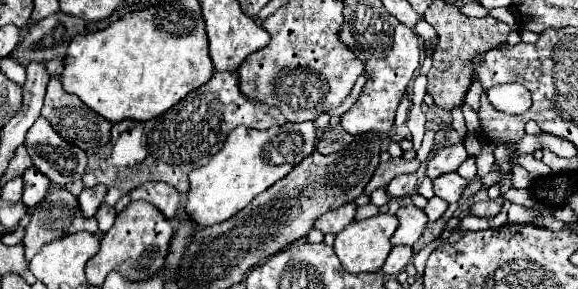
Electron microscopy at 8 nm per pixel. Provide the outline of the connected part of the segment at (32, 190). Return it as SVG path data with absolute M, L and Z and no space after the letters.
M33 165L23 173L23 203L25 207L35 207L47 193L51 181L39 173Z

